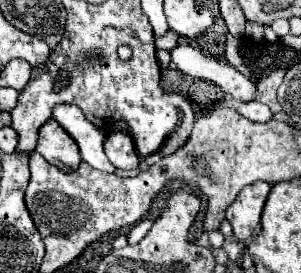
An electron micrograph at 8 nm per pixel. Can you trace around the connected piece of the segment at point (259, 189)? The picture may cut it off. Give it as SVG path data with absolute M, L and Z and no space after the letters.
M266 182L248 184L236 196L236 200L226 208L226 220L232 224L234 236L238 240L248 242L252 238L252 232L260 222L260 214L268 192L270 192L270 186Z

